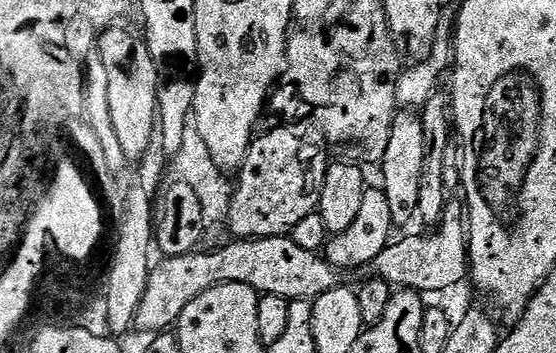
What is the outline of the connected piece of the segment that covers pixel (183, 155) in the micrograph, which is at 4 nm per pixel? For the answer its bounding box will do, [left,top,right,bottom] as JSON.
[173,115,233,254]

